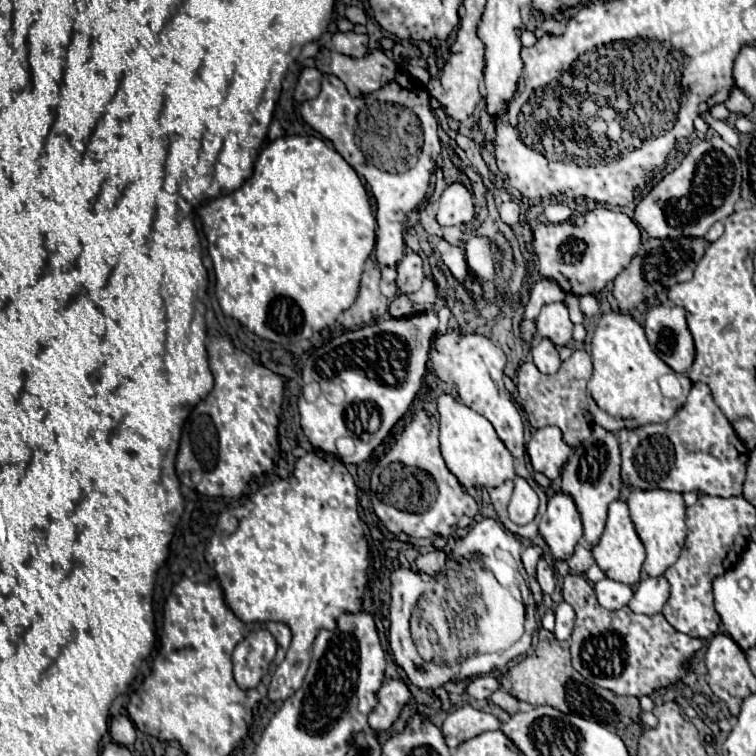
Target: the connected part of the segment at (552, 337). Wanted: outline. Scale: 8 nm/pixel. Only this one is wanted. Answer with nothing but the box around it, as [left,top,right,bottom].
[537,303,573,347]

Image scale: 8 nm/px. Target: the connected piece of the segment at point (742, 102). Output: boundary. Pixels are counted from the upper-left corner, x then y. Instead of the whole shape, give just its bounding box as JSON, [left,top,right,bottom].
[725,87,751,115]

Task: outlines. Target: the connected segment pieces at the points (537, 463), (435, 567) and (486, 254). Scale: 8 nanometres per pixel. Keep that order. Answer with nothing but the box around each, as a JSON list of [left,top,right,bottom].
[[527,427,571,481],[415,549,445,575],[465,237,493,281]]

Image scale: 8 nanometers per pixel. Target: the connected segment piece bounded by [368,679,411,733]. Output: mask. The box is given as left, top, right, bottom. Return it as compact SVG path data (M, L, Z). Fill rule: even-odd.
M385 679L377 693L377 705L368 716L368 724L377 733L381 729L389 729L407 701L411 701L411 693L407 685L401 679Z

